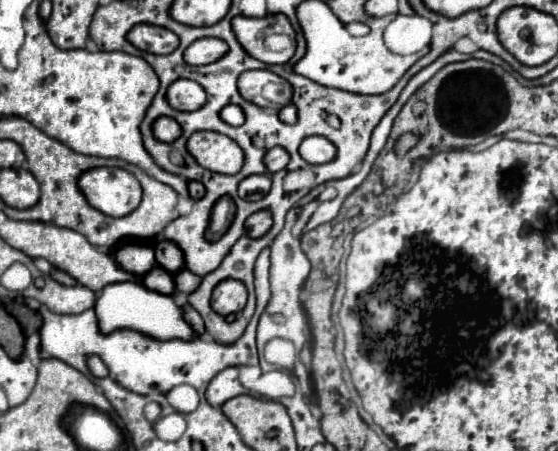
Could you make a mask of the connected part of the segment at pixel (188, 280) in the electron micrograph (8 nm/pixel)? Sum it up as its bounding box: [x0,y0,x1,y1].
[175,268,201,294]

